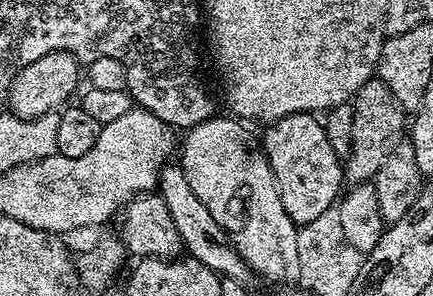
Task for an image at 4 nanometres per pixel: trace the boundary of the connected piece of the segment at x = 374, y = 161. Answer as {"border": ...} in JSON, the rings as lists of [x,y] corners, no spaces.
{"border":[[[377,77],[360,85],[352,100],[354,120],[350,134],[350,153],[344,159],[344,179],[347,184],[369,183],[374,174],[384,165],[388,153],[404,135],[408,127],[408,115],[392,97],[392,89]]]}

